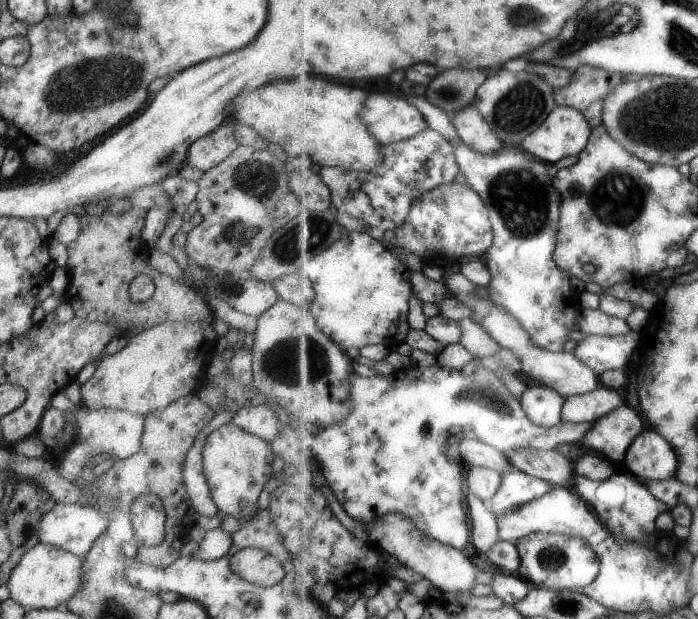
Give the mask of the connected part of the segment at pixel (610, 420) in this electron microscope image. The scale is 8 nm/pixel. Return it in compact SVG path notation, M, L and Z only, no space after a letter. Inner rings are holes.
M627 403L592 423L581 442L623 466L628 450L646 426L645 415Z

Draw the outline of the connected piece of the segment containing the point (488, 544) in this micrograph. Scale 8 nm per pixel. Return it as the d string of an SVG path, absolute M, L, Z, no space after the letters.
M472 495L469 498L472 504L473 542L481 552L488 553L500 540L499 516L493 511L491 503L480 496Z

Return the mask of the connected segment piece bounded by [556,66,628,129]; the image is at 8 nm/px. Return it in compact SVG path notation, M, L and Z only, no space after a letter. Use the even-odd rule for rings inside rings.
M584 66L574 74L572 84L556 90L560 106L579 108L591 120L593 128L602 127L608 96L628 78L624 74L612 74L610 70Z

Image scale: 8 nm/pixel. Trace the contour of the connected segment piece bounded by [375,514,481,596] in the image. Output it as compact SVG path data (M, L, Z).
M391 514L386 518L376 520L376 546L384 551L391 552L411 569L417 570L429 579L436 588L444 594L452 592L458 596L472 595L474 588L478 586L478 566L466 556L463 550L454 548L448 544L442 544L440 540L432 540L422 534L422 530L416 528L416 522L410 516L404 514Z

